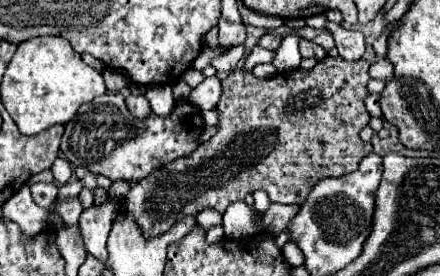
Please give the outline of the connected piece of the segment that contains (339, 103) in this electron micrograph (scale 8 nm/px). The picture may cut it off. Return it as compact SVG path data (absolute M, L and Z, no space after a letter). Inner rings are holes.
M325 56L311 70L297 68L271 78L255 78L251 70L235 68L221 82L223 92L217 104L217 134L203 146L197 146L191 154L165 164L137 182L123 196L121 212L133 218L145 238L155 238L165 234L173 222L181 222L185 216L197 216L203 208L225 212L231 202L245 200L245 196L255 190L265 190L273 204L303 204L309 188L313 188L317 180L345 176L357 170L359 162L373 150L371 144L359 138L361 126L369 124L369 112L365 108L365 98L369 96L369 66L371 64L365 58L347 62L341 56Z

